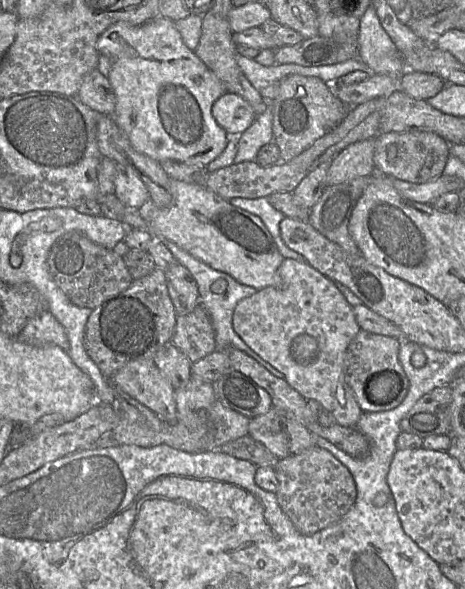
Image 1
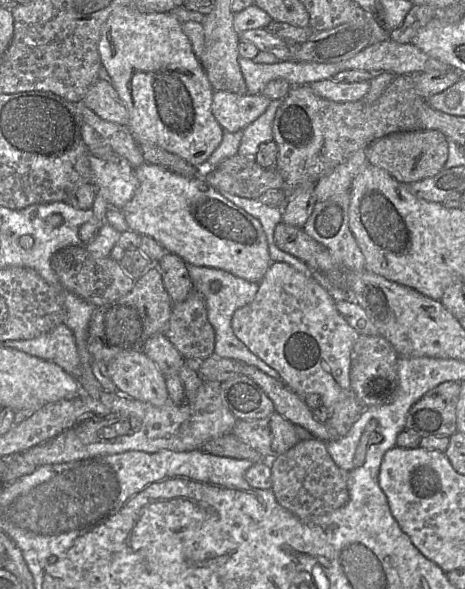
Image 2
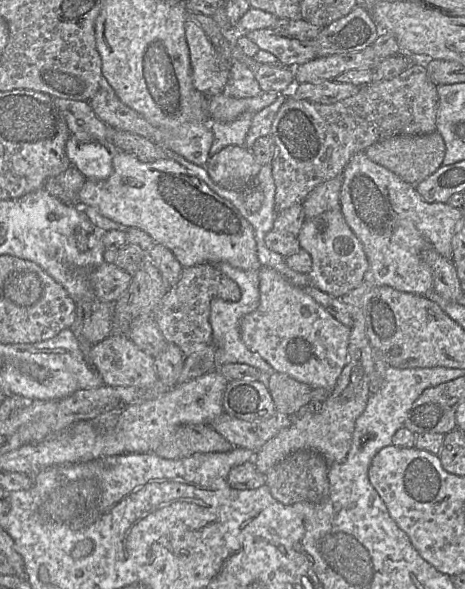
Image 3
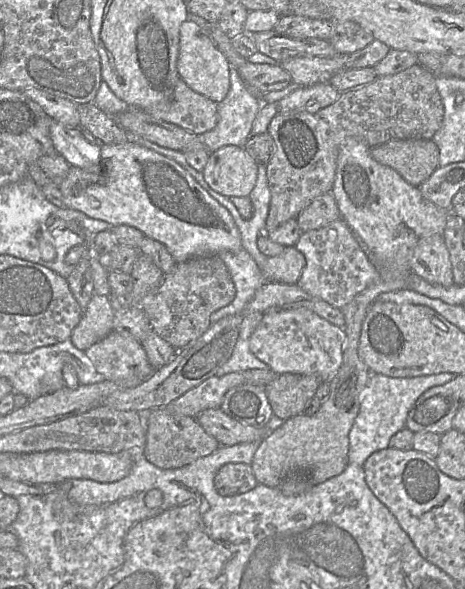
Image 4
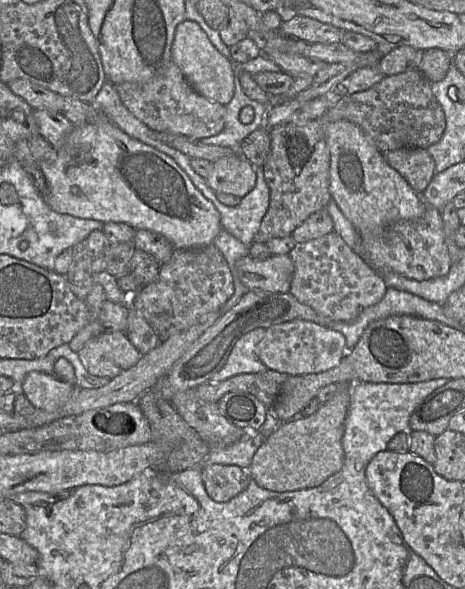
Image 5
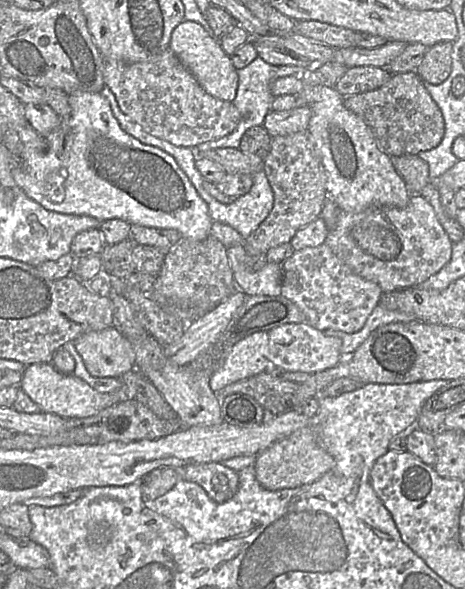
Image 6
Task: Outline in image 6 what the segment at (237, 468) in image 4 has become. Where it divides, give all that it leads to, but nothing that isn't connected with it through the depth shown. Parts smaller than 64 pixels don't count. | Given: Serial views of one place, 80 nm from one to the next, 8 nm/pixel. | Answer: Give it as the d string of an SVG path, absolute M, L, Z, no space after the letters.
M220 462L185 467L180 471L180 477L199 484L217 503L230 500L239 488L239 473Z

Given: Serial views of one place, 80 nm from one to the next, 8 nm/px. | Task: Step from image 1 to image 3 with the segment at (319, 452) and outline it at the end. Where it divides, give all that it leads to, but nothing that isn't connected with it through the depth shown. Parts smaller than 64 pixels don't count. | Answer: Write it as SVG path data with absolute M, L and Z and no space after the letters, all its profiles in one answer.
M302 449L286 456L274 465L266 473L266 484L273 497L285 505L299 502L321 503L329 495L329 470L330 466L321 454Z

